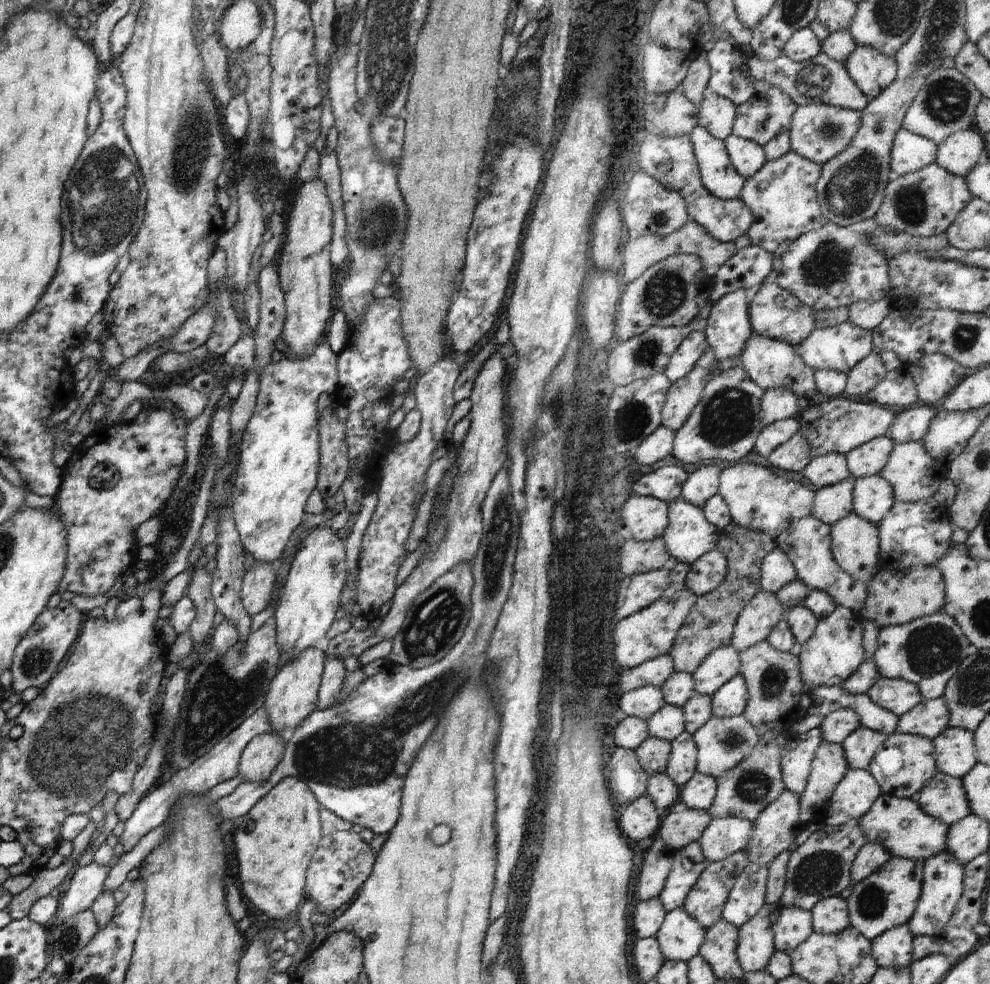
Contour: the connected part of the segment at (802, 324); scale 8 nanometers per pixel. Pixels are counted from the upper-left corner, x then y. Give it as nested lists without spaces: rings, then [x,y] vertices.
[[[763,283],[749,304],[749,319],[753,331],[766,338],[786,341],[792,346],[798,346],[812,334],[815,318],[815,311],[776,283]]]

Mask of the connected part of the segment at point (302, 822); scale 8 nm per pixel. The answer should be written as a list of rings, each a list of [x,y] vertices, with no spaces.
[[[287,777],[272,790],[269,790],[254,806],[250,812],[237,822],[234,827],[234,838],[236,838],[236,858],[240,862],[240,882],[242,892],[252,900],[252,904],[269,916],[272,923],[276,918],[286,918],[288,914],[297,912],[300,900],[305,898],[304,886],[306,886],[306,872],[312,862],[312,854],[322,840],[320,820],[320,803],[312,794],[307,784],[299,778]]]

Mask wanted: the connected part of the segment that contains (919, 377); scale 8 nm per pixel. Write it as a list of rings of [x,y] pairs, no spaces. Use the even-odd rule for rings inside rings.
[[[926,354],[918,362],[905,367],[912,374],[918,398],[933,407],[939,407],[966,374],[964,366],[944,354]]]

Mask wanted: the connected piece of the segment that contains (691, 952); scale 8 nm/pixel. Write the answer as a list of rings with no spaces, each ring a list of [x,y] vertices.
[[[680,907],[667,912],[654,938],[665,960],[688,962],[699,953],[706,931]]]

